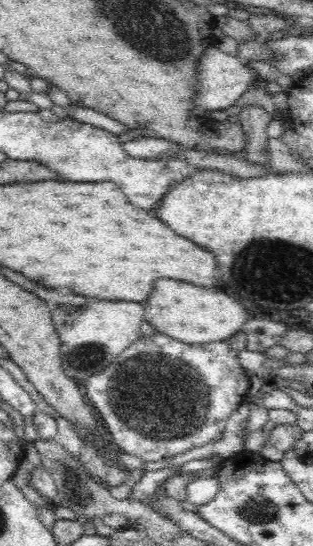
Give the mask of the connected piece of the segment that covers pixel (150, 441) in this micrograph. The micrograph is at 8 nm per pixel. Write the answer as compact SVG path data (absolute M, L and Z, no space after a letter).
M159 332L139 337L137 341L134 341L130 347L127 347L127 350L123 351L112 363L109 363L109 365L101 369L101 371L89 375L83 382L85 384L85 391L87 391L87 397L89 397L89 401L91 401L89 404L99 413L98 415L103 418L103 423L105 423L105 427L107 427L107 433L111 443L116 446L119 451L136 455L146 462L173 457L173 455L177 455L177 453L181 453L195 446L205 445L215 440L215 436L224 431L227 420L231 417L231 413L239 407L239 404L245 403L250 388L250 377L247 375L246 369L241 366L241 362L239 362L238 352L231 348L225 340L216 341L215 343L189 344Z

